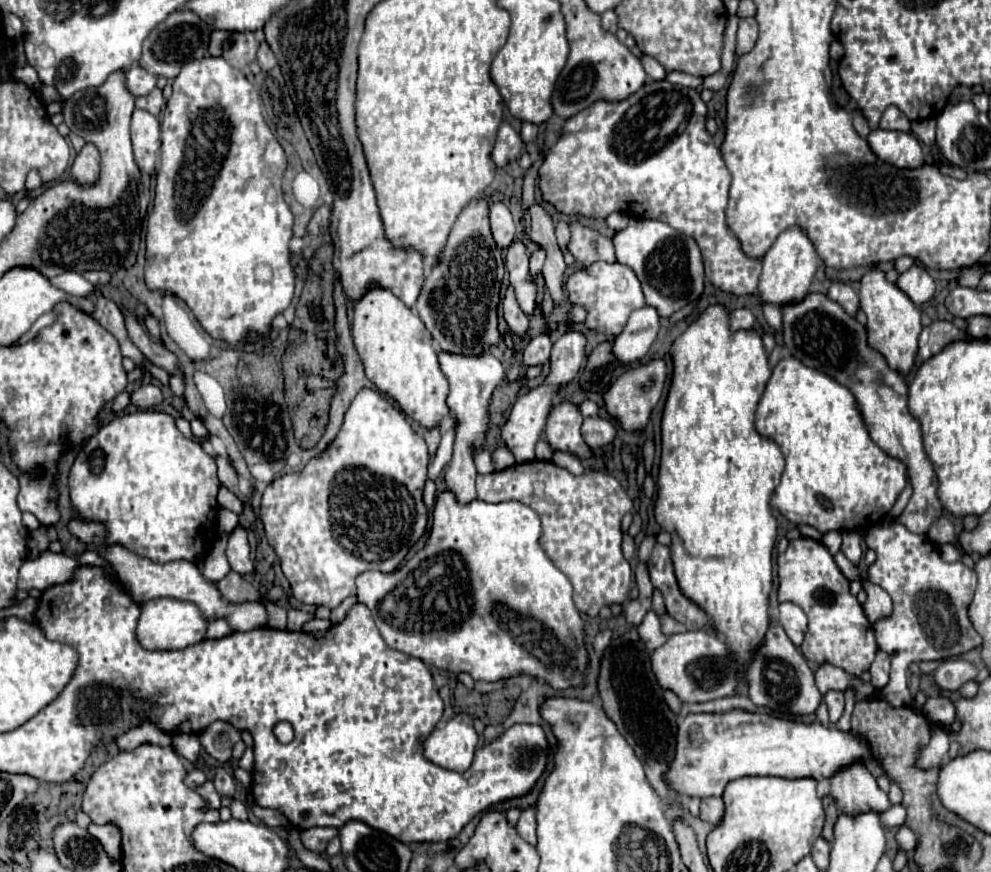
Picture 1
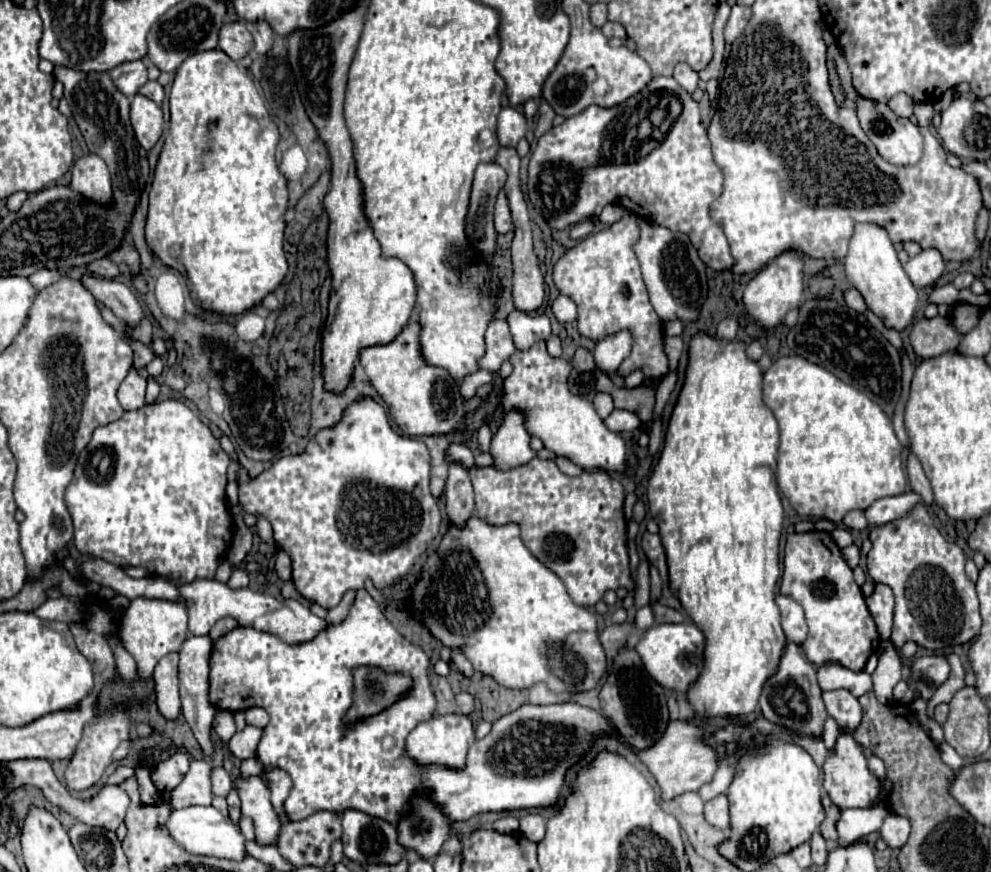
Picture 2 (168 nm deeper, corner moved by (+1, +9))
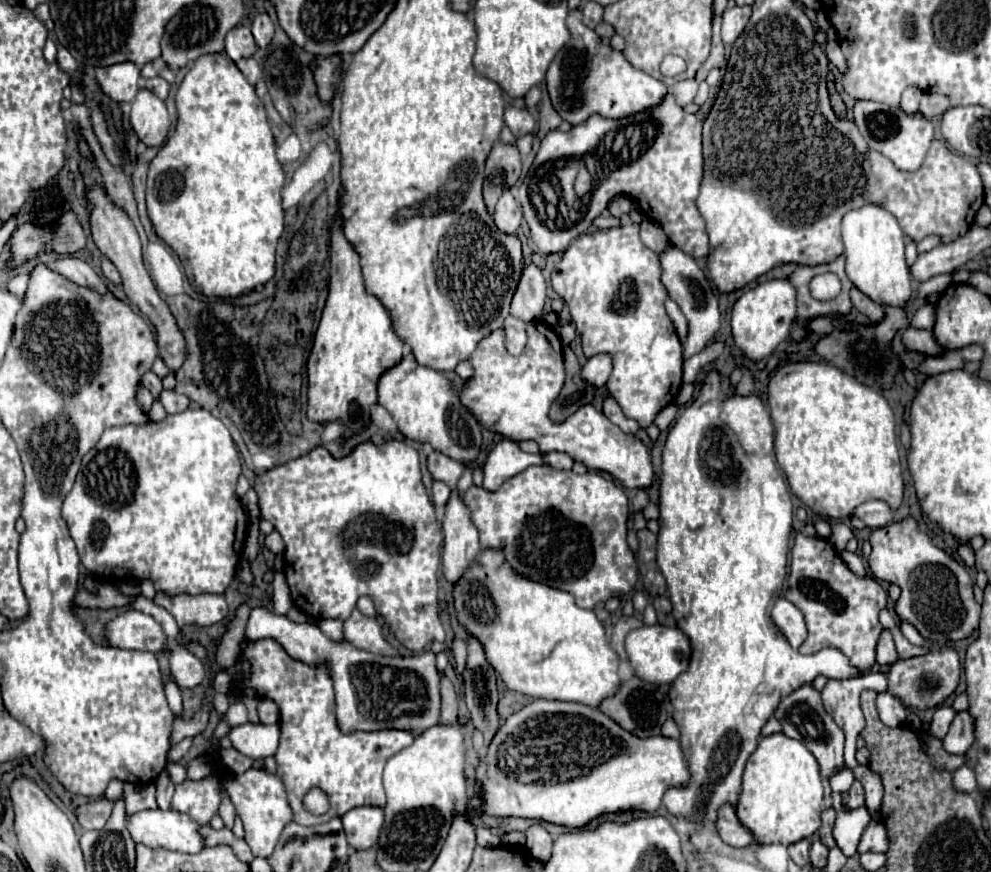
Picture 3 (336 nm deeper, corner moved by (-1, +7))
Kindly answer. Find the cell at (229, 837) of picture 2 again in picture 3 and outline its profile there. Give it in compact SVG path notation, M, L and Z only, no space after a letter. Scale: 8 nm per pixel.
M143 810L127 816L127 830L135 842L149 848L167 848L175 852L195 854L203 848L199 824L187 814L175 810Z

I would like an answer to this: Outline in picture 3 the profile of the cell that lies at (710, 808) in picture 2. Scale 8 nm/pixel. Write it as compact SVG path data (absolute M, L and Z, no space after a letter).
M725 804L721 806L719 810L719 818L717 818L717 830L719 830L719 836L723 842L735 846L735 848L745 848L745 846L751 846L755 842L751 830L747 830L737 814L735 814L735 808Z

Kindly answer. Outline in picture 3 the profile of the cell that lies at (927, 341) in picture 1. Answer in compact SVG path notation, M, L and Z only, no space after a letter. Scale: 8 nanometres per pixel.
M907 328L901 336L905 348L909 350L917 350L919 354L925 354L925 356L937 356L943 352L943 348L935 342L935 336L931 330L915 330L915 328Z

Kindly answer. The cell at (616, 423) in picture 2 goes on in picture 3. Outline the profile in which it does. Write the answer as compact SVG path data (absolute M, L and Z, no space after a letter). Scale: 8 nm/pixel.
M621 216L623 226L611 230L597 230L579 236L565 252L563 260L551 274L555 292L569 304L577 332L583 338L583 352L587 358L597 354L609 354L613 360L613 372L607 380L611 398L617 400L625 416L639 422L641 428L653 424L659 410L673 404L683 384L683 348L671 318L665 312L667 290L661 282L659 256L649 250L639 238L639 226Z

